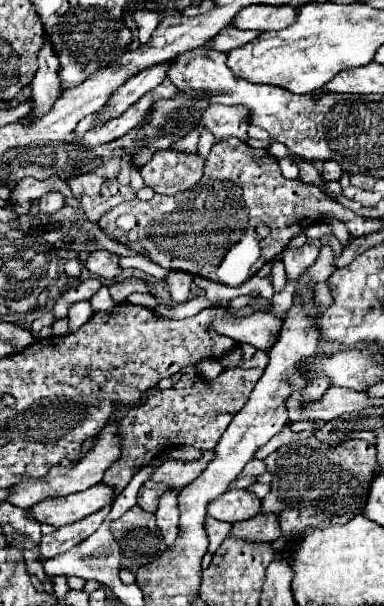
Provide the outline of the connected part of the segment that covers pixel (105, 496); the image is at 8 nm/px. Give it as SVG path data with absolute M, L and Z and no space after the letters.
M102 482L102 484L94 484L92 488L82 490L82 492L42 500L40 504L36 504L30 510L30 514L38 522L66 526L76 520L82 520L88 514L98 512L104 506L112 506L114 500L116 500L116 492L112 492L112 488L108 488Z

